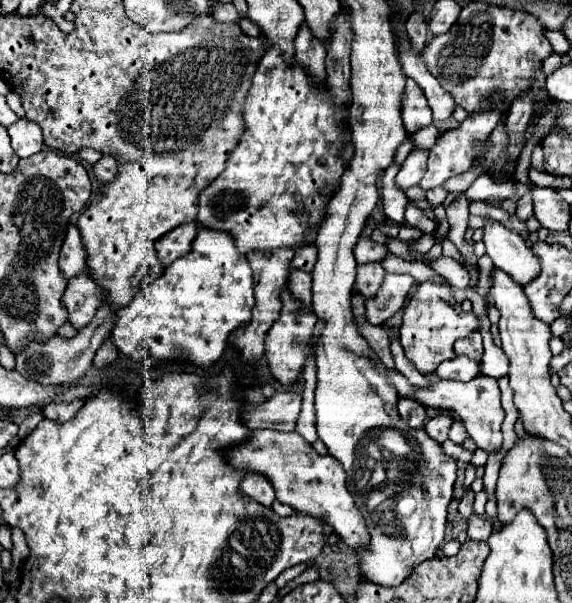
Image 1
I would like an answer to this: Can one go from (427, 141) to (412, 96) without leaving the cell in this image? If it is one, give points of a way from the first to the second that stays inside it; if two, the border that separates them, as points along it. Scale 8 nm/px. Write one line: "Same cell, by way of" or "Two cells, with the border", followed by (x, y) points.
Two cells, with the border (411, 136), (414, 133), (417, 133), (419, 130), (421, 130), (423, 126), (428, 126), (429, 124), (433, 123)

